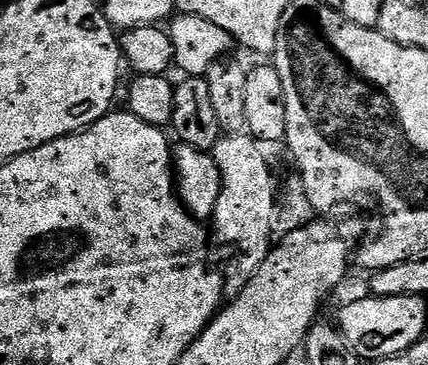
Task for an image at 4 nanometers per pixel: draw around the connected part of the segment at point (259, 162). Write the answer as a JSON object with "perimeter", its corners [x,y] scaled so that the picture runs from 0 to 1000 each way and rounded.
{"perimeter":[[[570,362],[526,367],[495,411],[519,493],[514,545],[505,545],[505,578],[495,597],[495,660],[502,674],[537,671],[537,718],[523,734],[523,792],[537,808],[556,803],[584,773],[589,753],[598,753],[607,721],[626,710],[645,660],[636,605],[654,518],[640,510],[631,441],[610,405],[619,408],[600,375]]]}

